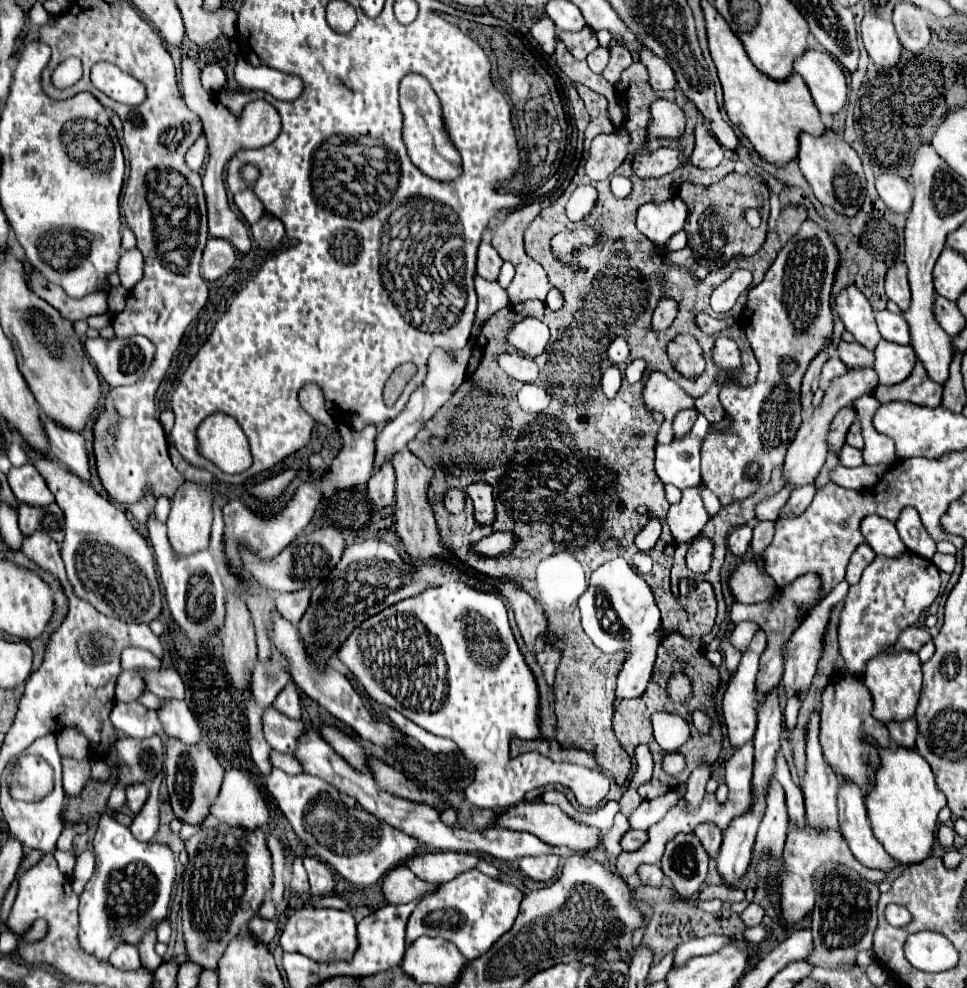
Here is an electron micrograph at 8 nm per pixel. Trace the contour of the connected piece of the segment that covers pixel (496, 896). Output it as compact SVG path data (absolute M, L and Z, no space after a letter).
M467 871L457 875L453 881L443 883L437 893L421 901L407 921L407 943L413 943L417 937L443 937L453 941L467 959L477 959L491 949L491 945L505 935L519 913L521 891L513 885L503 885L497 879L491 879L483 873Z

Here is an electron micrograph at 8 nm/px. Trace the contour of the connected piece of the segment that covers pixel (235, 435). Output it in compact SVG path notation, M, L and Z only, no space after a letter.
M209 415L201 423L199 451L225 473L241 473L253 463L247 437L229 415Z

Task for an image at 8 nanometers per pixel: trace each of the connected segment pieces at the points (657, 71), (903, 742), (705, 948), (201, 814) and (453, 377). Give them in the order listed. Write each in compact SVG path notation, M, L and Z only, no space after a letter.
M649 53L649 77L649 84L655 91L675 89L675 75L671 67L653 53Z
M911 719L907 723L891 723L891 727L887 727L891 733L891 741L895 747L905 747L905 749L913 749L915 747L915 735L917 735L917 721Z
M705 935L705 937L691 939L691 941L687 941L687 943L677 947L677 951L675 951L675 965L683 967L689 957L709 955L709 953L721 951L723 947L733 943L733 939L735 937L731 937L731 935Z
M177 739L169 741L167 749L167 759L165 759L165 769L167 769L167 789L171 797L171 807L175 817L183 825L193 825L201 827L205 817L209 815L209 809L219 795L221 781L223 781L223 767L215 759L215 755L209 751L209 747L199 743L199 747L187 747L185 743L179 743Z
M467 345L463 351L459 351L459 355L455 355L455 363L451 363L451 359L447 359L447 355L443 355L443 351L437 351L435 355L431 355L431 367L429 367L429 375L427 375L423 387L419 387L411 395L405 411L401 415L397 415L395 419L391 419L385 425L385 429L377 435L377 441L375 441L375 469L379 469L383 463L387 463L395 455L395 451L403 449L407 445L407 441L413 439L419 433L421 425L429 417L433 417L433 413L459 389L459 385L465 379L465 369L467 369L469 357L471 357L471 345Z

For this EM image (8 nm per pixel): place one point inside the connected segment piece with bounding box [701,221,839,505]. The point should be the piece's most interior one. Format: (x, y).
(788, 320)

